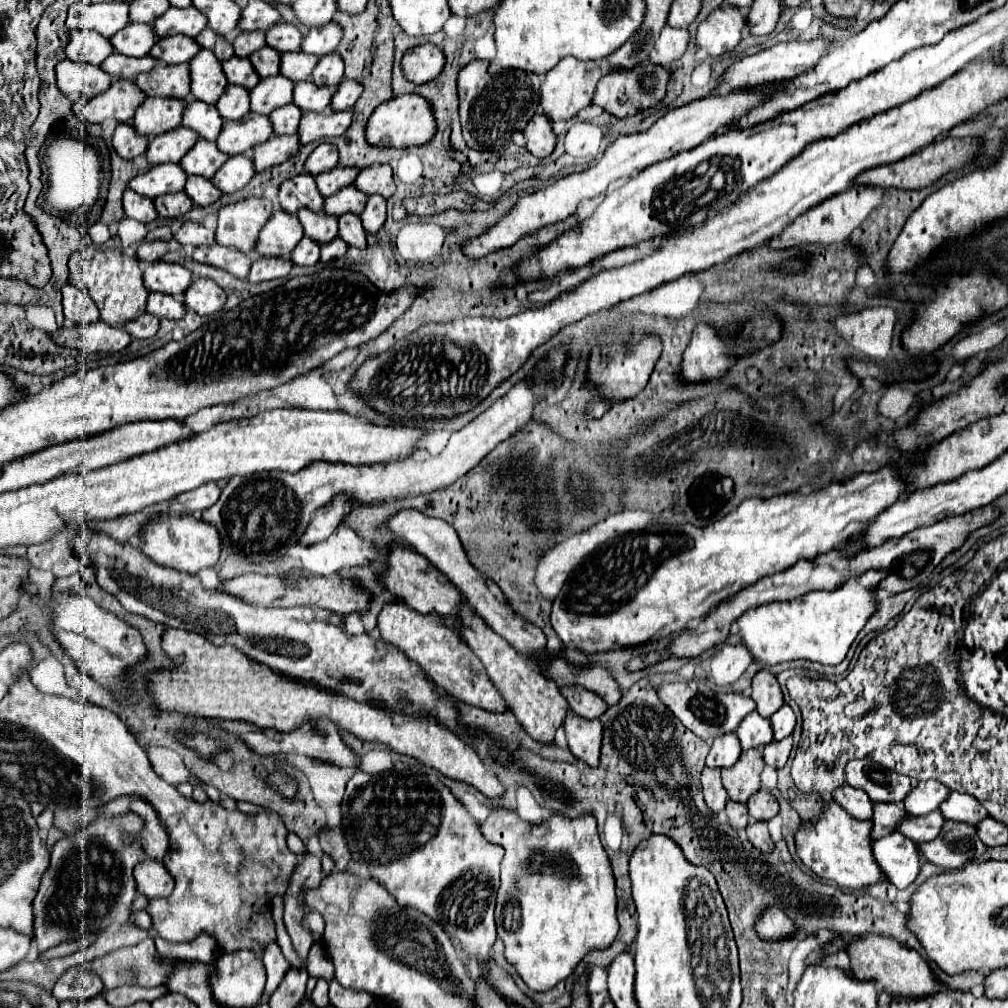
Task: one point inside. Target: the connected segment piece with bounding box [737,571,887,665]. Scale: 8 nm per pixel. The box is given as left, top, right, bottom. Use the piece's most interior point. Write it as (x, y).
(820, 626)

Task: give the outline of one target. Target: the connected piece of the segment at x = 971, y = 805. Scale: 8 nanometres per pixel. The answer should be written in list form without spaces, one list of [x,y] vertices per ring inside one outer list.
[[[957,791],[949,793],[949,797],[941,803],[939,811],[945,819],[959,821],[959,823],[969,823],[969,825],[977,825],[981,819],[987,817],[985,807],[977,805],[977,801],[971,795],[957,793]]]

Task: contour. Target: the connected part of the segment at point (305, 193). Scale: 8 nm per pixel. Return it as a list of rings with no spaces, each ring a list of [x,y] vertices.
[[[301,173],[279,185],[279,207],[285,213],[297,213],[303,207],[321,213],[323,201],[325,199],[317,191],[315,179],[309,173]]]

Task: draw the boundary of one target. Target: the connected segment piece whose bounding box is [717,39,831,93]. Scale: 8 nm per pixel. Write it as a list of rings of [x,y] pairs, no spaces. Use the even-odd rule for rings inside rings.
[[[813,39],[813,41],[787,41],[787,43],[777,43],[771,49],[759,51],[757,55],[743,57],[733,61],[729,67],[725,67],[721,81],[717,85],[717,93],[729,93],[729,91],[743,91],[743,89],[757,89],[763,85],[771,85],[777,81],[791,81],[797,77],[801,71],[807,71],[813,67],[821,55],[825,55],[827,47],[831,43],[825,39]]]

